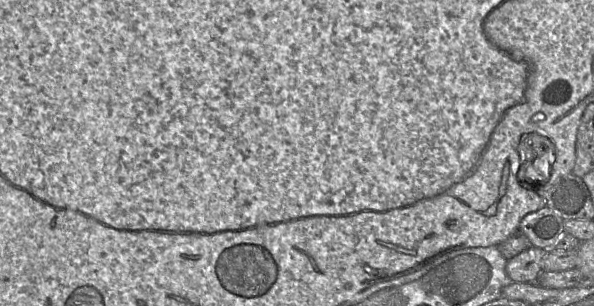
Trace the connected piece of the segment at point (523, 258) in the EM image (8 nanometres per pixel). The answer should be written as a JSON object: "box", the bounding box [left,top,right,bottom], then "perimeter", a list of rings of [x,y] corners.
{"box":[506,247,548,283],"perimeter":[[[529,247],[507,262],[506,273],[513,283],[536,283],[548,250]]]}

